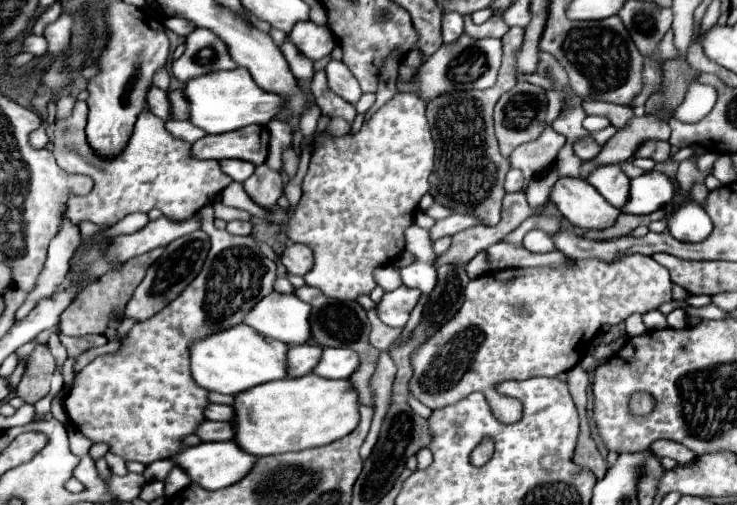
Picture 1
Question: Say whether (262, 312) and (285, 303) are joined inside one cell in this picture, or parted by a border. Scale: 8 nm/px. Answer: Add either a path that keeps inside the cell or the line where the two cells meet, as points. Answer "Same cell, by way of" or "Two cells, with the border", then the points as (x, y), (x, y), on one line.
Same cell, by way of (274, 307)

